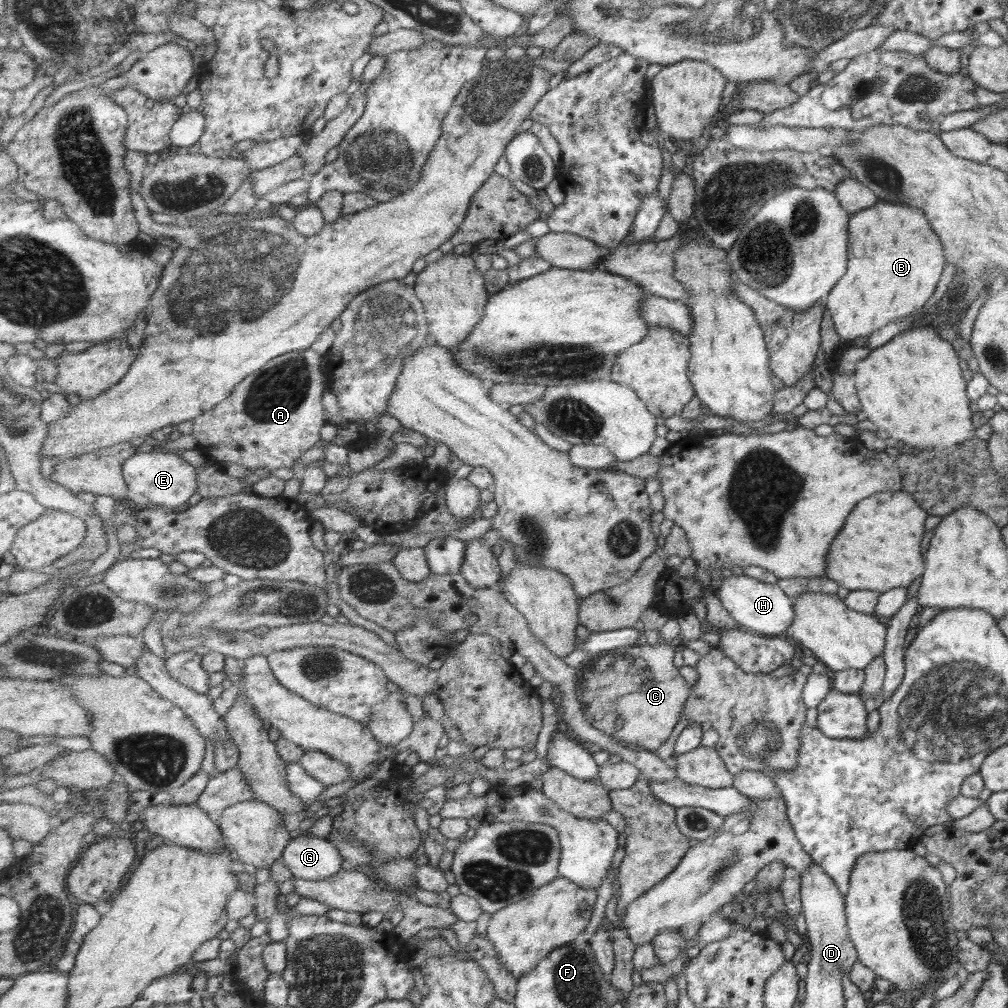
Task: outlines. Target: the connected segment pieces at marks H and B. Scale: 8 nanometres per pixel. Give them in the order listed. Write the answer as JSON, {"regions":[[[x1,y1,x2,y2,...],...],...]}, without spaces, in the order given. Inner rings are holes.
{"regions":[[[743,574,730,575,720,580,718,587,714,588,714,593,736,623,763,637,784,634,793,620,790,598,777,585,764,583]],[[875,202,861,212,851,213,846,231,846,270,827,293,825,307,830,312,837,336,849,342,857,337,866,337,873,330,919,310,936,288,939,274,943,270,943,250,937,240,938,236,933,234,927,220,923,218,923,212,903,204]]]}

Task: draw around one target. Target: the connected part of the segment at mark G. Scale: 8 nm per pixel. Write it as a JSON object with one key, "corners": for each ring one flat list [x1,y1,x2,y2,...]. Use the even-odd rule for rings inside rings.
{"corners":[[297,833,286,846,281,862,294,877,325,880,343,870,344,858,340,850,327,838]]}

